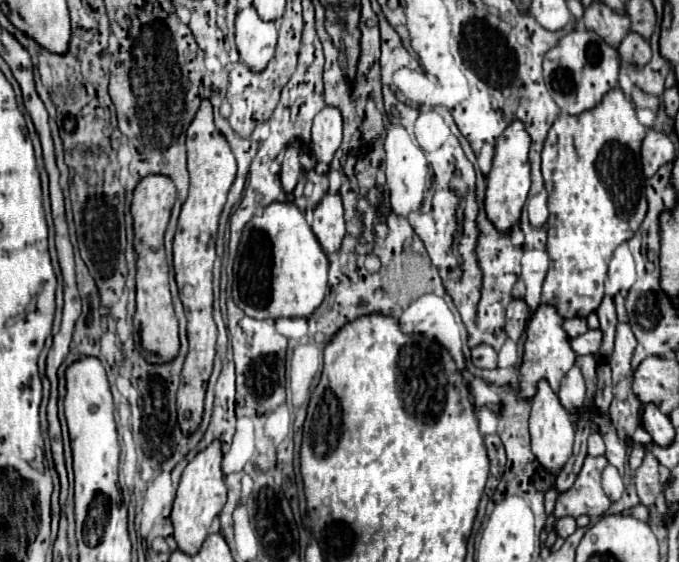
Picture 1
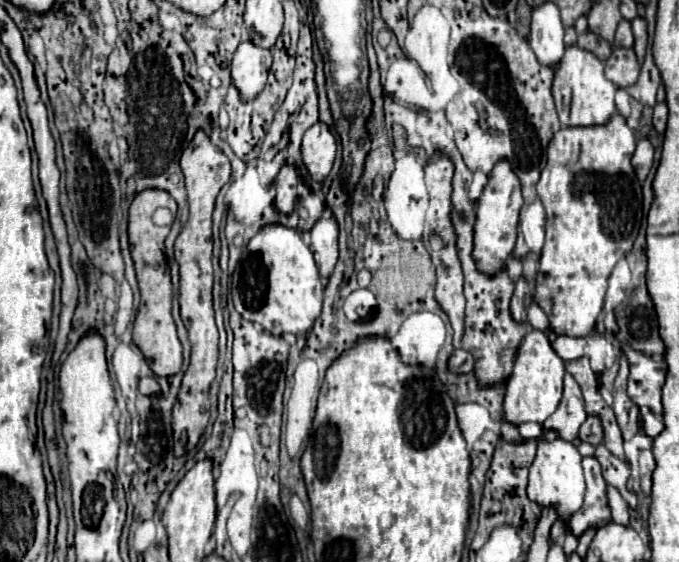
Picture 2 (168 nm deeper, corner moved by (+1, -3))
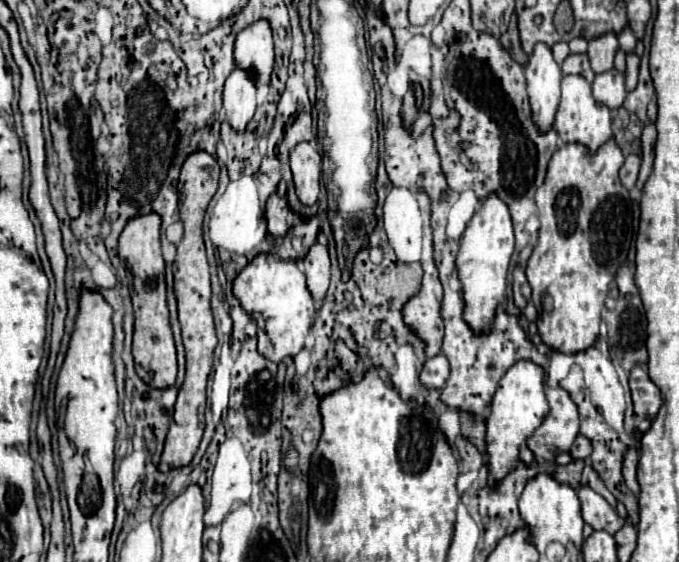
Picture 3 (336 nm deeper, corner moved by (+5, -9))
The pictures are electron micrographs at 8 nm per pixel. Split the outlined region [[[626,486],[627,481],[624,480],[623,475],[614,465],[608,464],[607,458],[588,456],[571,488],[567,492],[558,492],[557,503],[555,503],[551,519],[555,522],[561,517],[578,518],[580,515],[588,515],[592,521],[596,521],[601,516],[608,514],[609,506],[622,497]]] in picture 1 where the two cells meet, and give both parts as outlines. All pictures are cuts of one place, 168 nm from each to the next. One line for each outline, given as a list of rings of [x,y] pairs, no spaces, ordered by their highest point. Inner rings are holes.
[[[604,456],[586,457],[581,472],[567,492],[558,492],[555,510],[551,515],[553,522],[561,517],[578,518],[588,515],[592,521],[608,514],[611,501],[603,492],[602,472],[608,461]]]
[[[608,464],[602,472],[602,487],[603,492],[606,493],[607,497],[611,502],[618,501],[621,495],[626,490],[627,481],[624,480],[619,470],[614,465]]]

